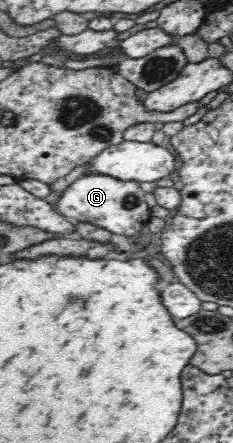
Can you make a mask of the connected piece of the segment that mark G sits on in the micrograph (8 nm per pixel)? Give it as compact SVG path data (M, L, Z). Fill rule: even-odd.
M83 174L69 185L57 203L57 212L72 222L88 222L112 234L135 236L141 232L151 216L145 201L147 193L138 182L123 182L106 174Z

